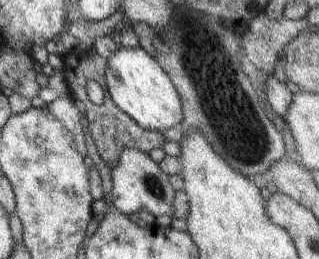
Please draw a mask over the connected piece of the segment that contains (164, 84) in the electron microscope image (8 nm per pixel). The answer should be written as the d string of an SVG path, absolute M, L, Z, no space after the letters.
M119 45L119 48L106 58L106 61L104 77L106 91L117 109L128 115L138 127L146 131L162 133L170 127L179 128L181 118L183 118L179 95L153 56L141 47Z

